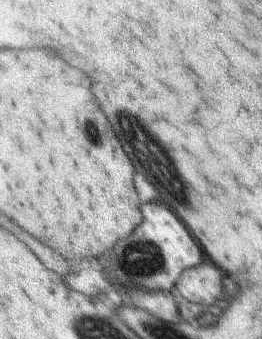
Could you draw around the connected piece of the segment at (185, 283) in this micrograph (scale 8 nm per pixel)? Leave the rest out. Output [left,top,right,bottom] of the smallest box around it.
[175,263,225,307]

